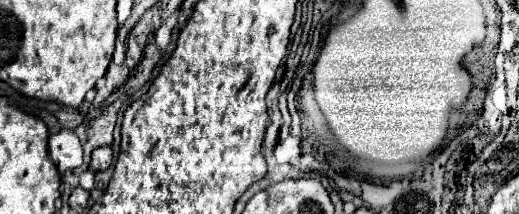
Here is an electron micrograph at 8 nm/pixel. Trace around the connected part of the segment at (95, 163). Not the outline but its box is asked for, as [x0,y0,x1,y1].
[89,148,111,172]

